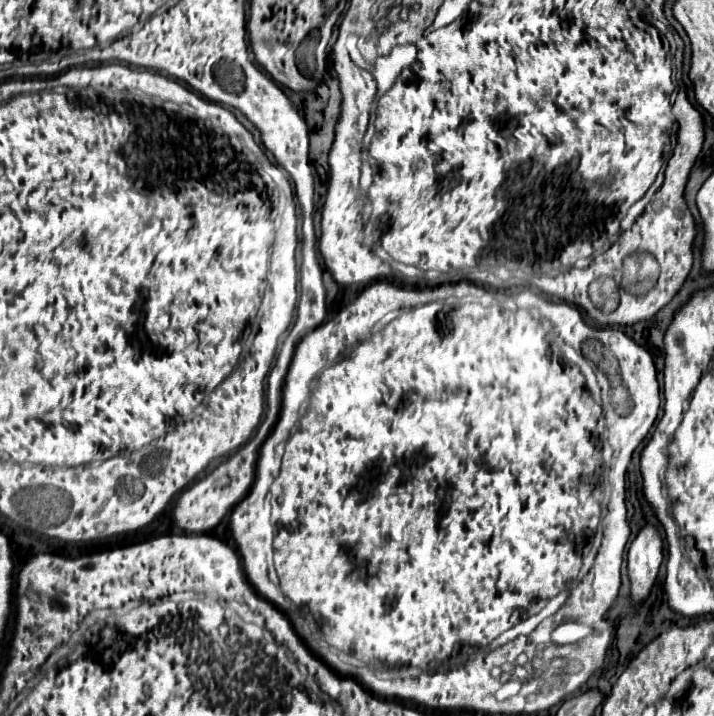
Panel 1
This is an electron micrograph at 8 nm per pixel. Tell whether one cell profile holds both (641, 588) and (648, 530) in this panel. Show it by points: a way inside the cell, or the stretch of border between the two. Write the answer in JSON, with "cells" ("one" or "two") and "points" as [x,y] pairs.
{"cells":"one","points":[[641,551]]}

